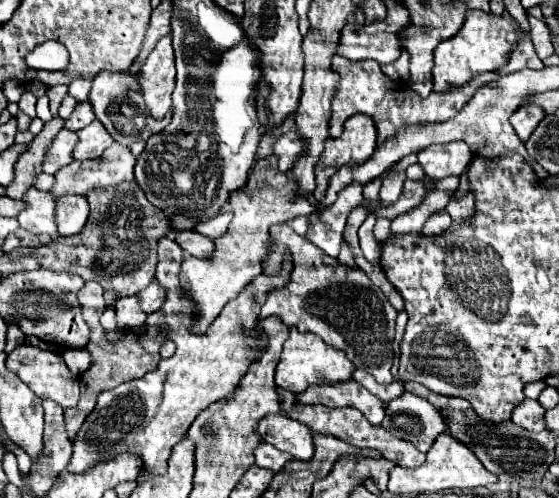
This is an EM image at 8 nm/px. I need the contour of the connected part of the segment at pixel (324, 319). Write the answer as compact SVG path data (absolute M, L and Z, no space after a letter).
M274 225L272 239L276 245L270 251L268 261L264 261L264 273L278 271L280 253L284 253L286 243L292 251L294 269L288 287L268 293L260 317L278 315L288 327L298 327L300 331L312 331L320 335L330 345L342 349L358 369L374 373L374 379L378 383L392 383L392 339L394 319L398 313L388 303L384 293L372 285L372 281L360 267L350 267L332 259L288 225Z

